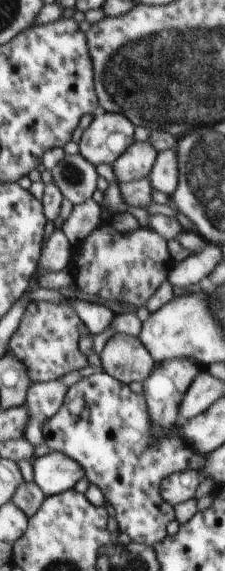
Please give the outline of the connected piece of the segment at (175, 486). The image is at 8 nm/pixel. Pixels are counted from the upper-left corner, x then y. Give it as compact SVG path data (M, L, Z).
M174 471L160 483L161 497L172 506L194 498L203 477L198 471Z

